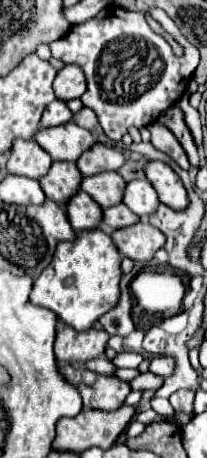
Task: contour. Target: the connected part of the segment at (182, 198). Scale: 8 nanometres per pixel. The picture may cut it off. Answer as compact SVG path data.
M150 161L146 167L146 179L152 183L156 189L160 201L176 211L182 211L188 207L188 193L184 185L180 183L180 177L172 171L170 165L160 163L160 161Z

